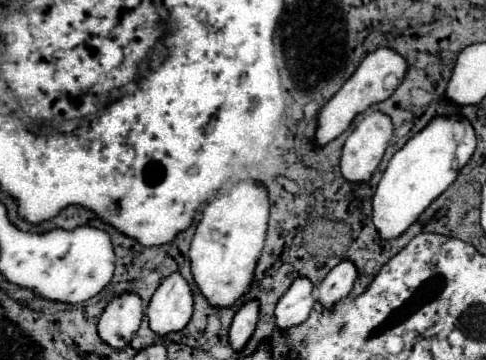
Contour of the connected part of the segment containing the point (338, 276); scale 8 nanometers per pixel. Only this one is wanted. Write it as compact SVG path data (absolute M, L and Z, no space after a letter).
M343 260L339 262L327 276L325 280L321 282L319 286L319 302L325 306L325 308L331 308L337 300L345 298L351 288L353 288L353 282L357 278L357 268L351 260Z

